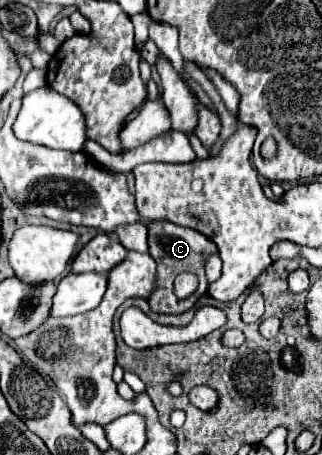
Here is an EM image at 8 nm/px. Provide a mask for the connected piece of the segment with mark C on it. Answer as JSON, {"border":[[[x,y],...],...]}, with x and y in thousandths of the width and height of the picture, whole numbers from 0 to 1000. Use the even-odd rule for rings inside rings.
{"border":[[[472,486],[472,495],[460,499],[460,538],[466,538],[466,560],[472,560],[472,569],[478,569],[484,582],[491,582],[491,596],[484,596],[484,626],[491,626],[491,635],[484,635],[484,644],[472,648],[472,657],[460,662],[460,666],[466,666],[466,679],[472,679],[478,688],[509,688],[509,692],[559,692],[559,688],[578,688],[578,684],[596,679],[596,675],[609,670],[609,662],[615,662],[621,653],[634,653],[640,640],[646,640],[646,626],[652,626],[652,622],[646,622],[646,613],[640,613],[634,582],[640,582],[640,565],[646,565],[646,560],[677,556],[665,530],[652,530],[652,525],[634,521],[627,512],[609,512],[609,508],[584,503],[584,499],[559,499],[559,495],[522,490],[522,486]],[[571,596],[596,596],[596,600],[609,600],[615,613],[621,613],[621,626],[615,626],[615,640],[609,640],[609,662],[559,662],[559,657],[540,648],[540,613],[547,613],[559,600],[571,600]]]}

